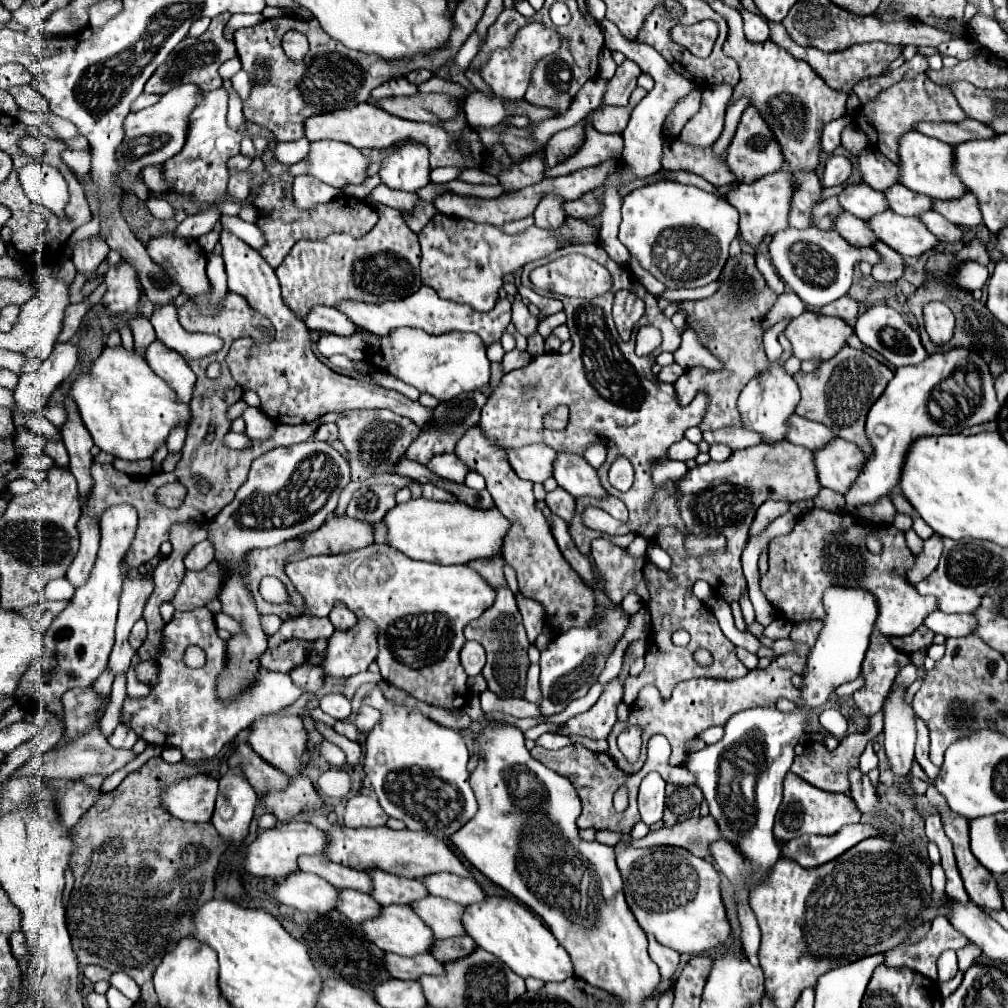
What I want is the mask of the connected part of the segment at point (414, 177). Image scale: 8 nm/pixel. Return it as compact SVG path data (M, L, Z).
M404 141L380 161L380 181L392 189L416 191L430 183L430 151L418 141Z

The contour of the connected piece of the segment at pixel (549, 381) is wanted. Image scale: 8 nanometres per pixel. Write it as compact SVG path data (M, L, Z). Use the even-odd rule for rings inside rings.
M612 291L596 297L596 299L576 299L576 297L564 297L558 295L558 299L564 303L564 313L566 313L566 325L572 333L572 341L574 347L567 354L545 353L532 357L532 360L526 367L522 369L514 369L510 373L506 373L498 385L498 389L492 393L492 397L488 399L488 405L484 405L484 413L480 419L480 429L482 435L496 447L520 447L520 445L528 445L528 443L544 443L556 451L568 451L568 453L578 453L582 455L584 447L588 443L604 443L608 449L614 449L610 453L620 453L624 457L630 459L630 463L634 465L636 471L636 479L634 485L630 487L630 491L620 493L616 489L612 489L612 485L608 483L608 469L612 461L606 461L600 469L598 469L598 477L602 487L620 497L628 511L630 517L626 523L622 521L602 521L602 519L582 519L584 525L588 525L590 529L602 531L606 535L624 535L624 533L644 533L648 539L656 537L658 529L664 527L674 527L680 533L686 533L684 523L680 521L680 513L676 513L676 489L674 483L668 481L664 487L660 487L658 491L654 491L654 485L650 481L650 465L654 459L658 457L666 457L666 449L680 441L684 437L684 431L690 427L700 425L700 421L706 415L706 407L708 407L708 396L705 392L699 392L688 407L680 407L676 401L676 393L674 393L674 385L662 383L658 381L652 373L650 367L654 365L654 357L658 355L656 351L652 355L644 355L638 357L634 353L634 343L630 341L622 341L620 335L616 335L616 325L612 321ZM558 405L566 405L570 409L570 419L564 431L552 431L544 427L544 417L554 411ZM654 501L658 505L658 515L652 521L646 521L646 505Z

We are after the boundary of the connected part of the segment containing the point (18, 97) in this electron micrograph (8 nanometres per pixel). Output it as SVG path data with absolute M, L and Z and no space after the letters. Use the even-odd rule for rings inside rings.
M22 85L16 89L8 89L16 101L16 105L20 109L26 111L34 111L34 113L52 113L48 101L44 101L44 97L40 97L40 93L36 93L36 89L32 85Z

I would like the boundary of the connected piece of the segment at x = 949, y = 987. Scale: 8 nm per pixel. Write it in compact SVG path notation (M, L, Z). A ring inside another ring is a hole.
M958 971L956 973L956 977L954 977L954 979L950 979L948 983L938 982L938 986L940 988L940 995L942 995L942 998L946 998L948 997L948 995L952 995L952 993L956 991L958 987L960 987L960 983L962 983L963 975L964 975L963 973L960 973L960 971Z

